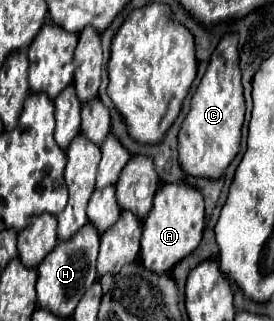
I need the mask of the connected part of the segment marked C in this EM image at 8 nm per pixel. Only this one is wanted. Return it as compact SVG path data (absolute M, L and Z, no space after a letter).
M227 34L211 54L209 68L193 94L191 110L179 130L179 166L191 176L219 180L239 152L245 100L237 54L237 34Z

